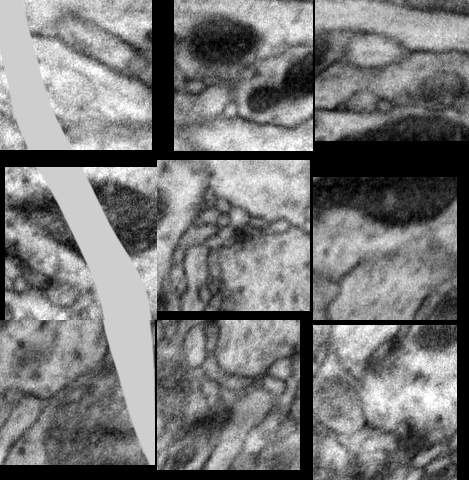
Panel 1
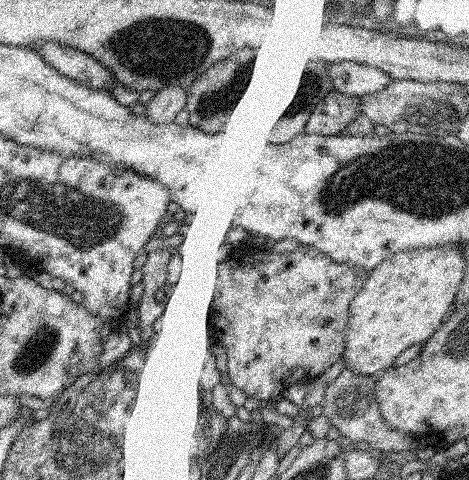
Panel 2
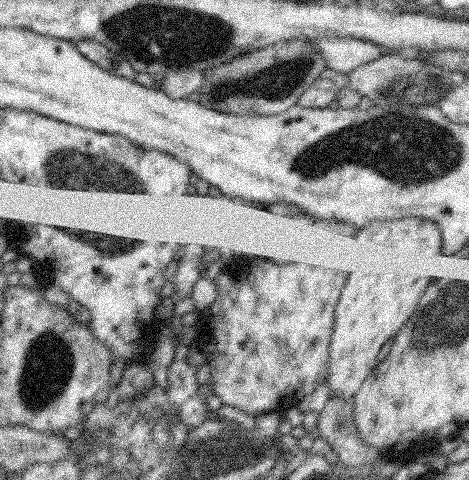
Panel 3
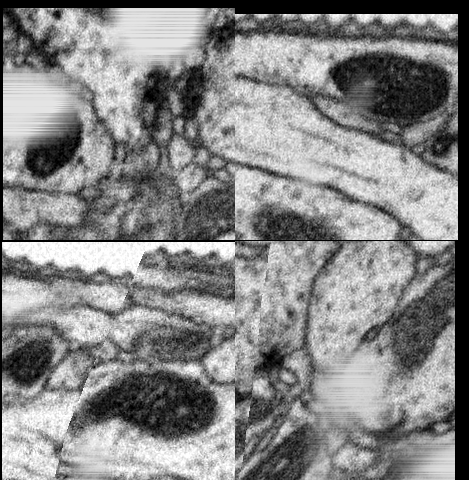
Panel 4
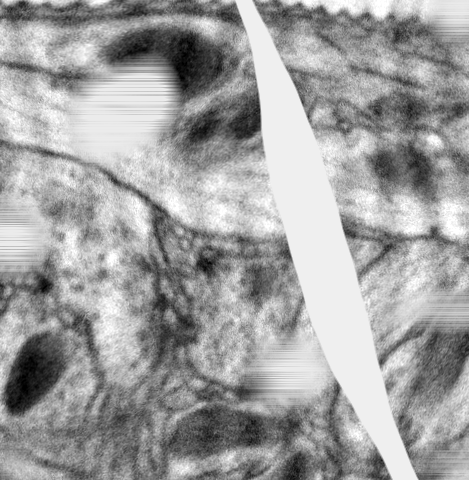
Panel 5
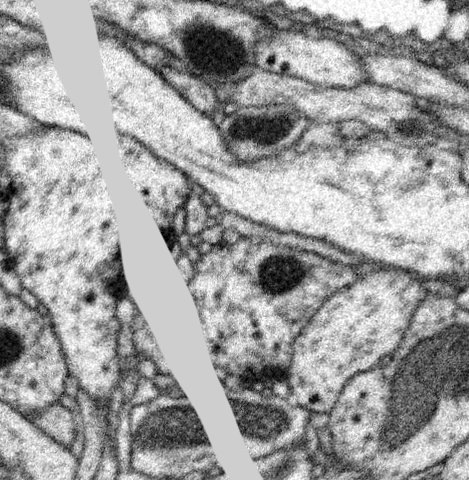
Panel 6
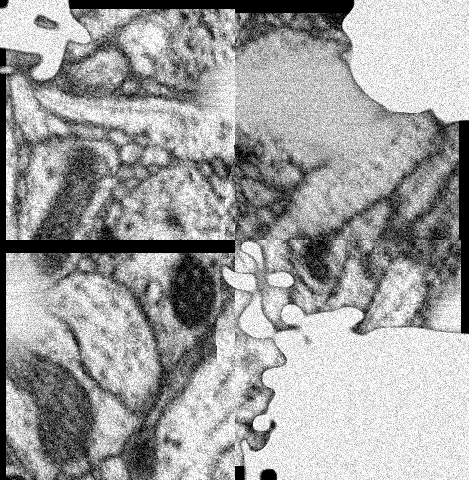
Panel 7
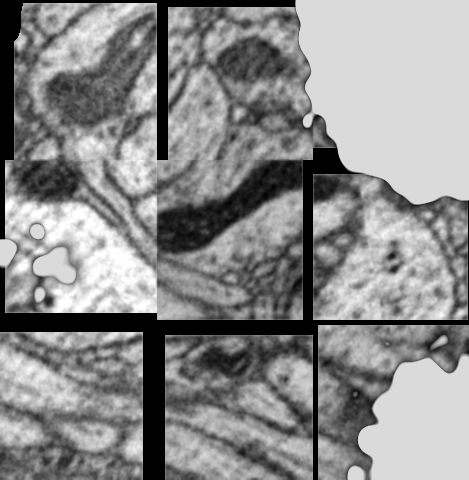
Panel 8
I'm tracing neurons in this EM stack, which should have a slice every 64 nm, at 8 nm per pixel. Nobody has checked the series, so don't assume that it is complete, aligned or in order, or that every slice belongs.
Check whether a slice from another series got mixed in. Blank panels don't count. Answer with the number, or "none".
none

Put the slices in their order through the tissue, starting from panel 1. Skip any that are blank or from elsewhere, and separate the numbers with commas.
1, 2, 3, 4, 5, 6, 7, 8

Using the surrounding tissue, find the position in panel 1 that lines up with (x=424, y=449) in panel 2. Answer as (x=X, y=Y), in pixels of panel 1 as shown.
(x=405, y=451)

